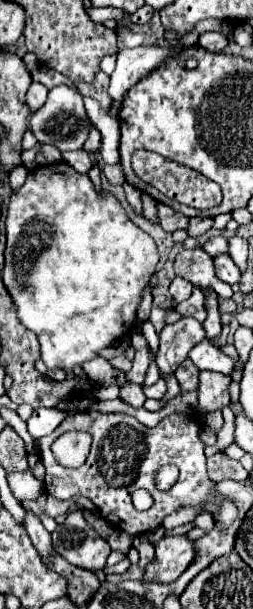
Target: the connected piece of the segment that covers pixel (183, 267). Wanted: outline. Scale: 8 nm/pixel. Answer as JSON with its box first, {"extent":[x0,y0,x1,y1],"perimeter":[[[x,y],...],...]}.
{"extent":[175,249,233,299],"perimeter":[[[203,249],[181,251],[175,259],[175,275],[187,279],[197,287],[211,287],[219,295],[219,299],[229,299],[233,295],[231,287],[215,277],[213,257]]]}

